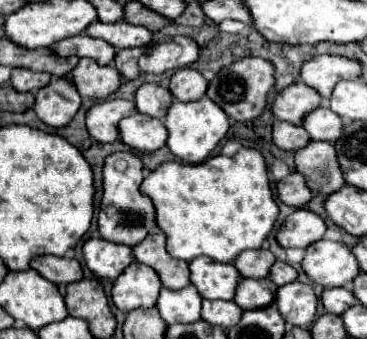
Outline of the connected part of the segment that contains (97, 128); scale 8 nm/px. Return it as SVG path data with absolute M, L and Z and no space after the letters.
M107 99L95 103L85 117L87 131L99 143L113 143L119 137L117 133L119 121L123 117L133 115L133 111L135 111L133 101L125 101L125 99Z

